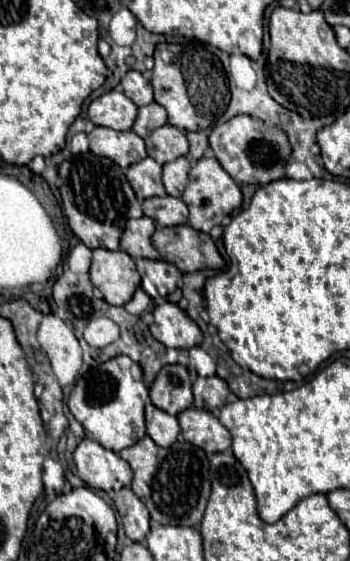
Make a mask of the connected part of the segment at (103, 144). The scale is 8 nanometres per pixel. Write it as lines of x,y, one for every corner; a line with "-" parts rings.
95,126
89,134
89,146
93,154
117,162
123,170
147,156
143,138
137,136
133,130
117,132
105,126

